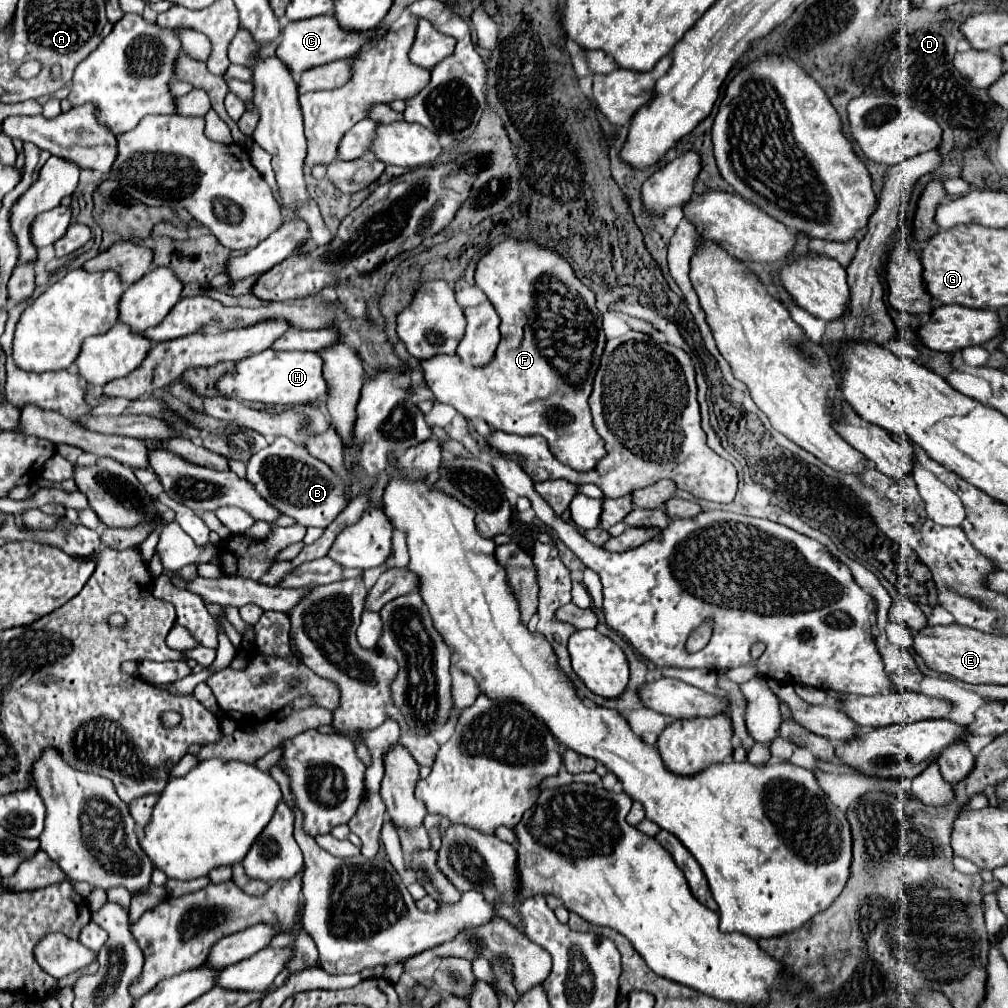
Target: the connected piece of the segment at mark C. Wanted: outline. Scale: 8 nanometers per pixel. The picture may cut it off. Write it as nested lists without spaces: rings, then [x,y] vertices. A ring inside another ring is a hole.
[[[321,15],[317,19],[303,19],[297,23],[287,23],[281,31],[281,43],[277,45],[277,57],[285,63],[285,67],[291,73],[303,73],[313,67],[355,55],[365,45],[367,39],[369,35],[345,35],[345,31],[341,31],[337,23],[333,23],[333,15],[331,17]]]

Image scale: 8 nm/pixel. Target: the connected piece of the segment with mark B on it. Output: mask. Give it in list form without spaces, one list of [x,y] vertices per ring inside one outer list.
[[[277,437],[269,447],[261,449],[259,453],[255,453],[249,463],[247,463],[247,479],[257,487],[257,491],[261,491],[261,497],[267,499],[269,503],[273,503],[273,507],[277,507],[283,515],[293,517],[297,523],[309,527],[327,527],[345,507],[345,499],[343,499],[343,483],[341,479],[321,461],[313,459],[303,447],[297,447],[295,443],[291,443],[285,437]]]

